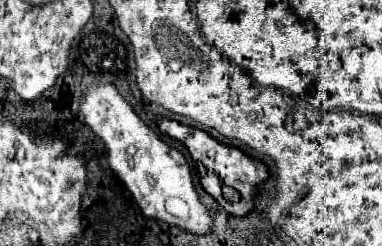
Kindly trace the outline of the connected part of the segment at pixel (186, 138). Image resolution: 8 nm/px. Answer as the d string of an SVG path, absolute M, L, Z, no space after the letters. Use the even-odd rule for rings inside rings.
M157 119L157 127L159 127L161 133L165 133L165 135L169 135L173 139L179 139L189 149L193 161L197 161L197 163L201 163L205 167L205 173L201 177L201 185L227 213L241 217L241 215L245 215L245 213L249 213L253 209L257 185L261 185L269 175L267 167L261 161L247 157L237 147L219 143L217 139L213 139L209 133L205 133L201 129L187 127L183 123L173 121L173 119ZM225 189L233 189L237 193L237 199L227 199Z

